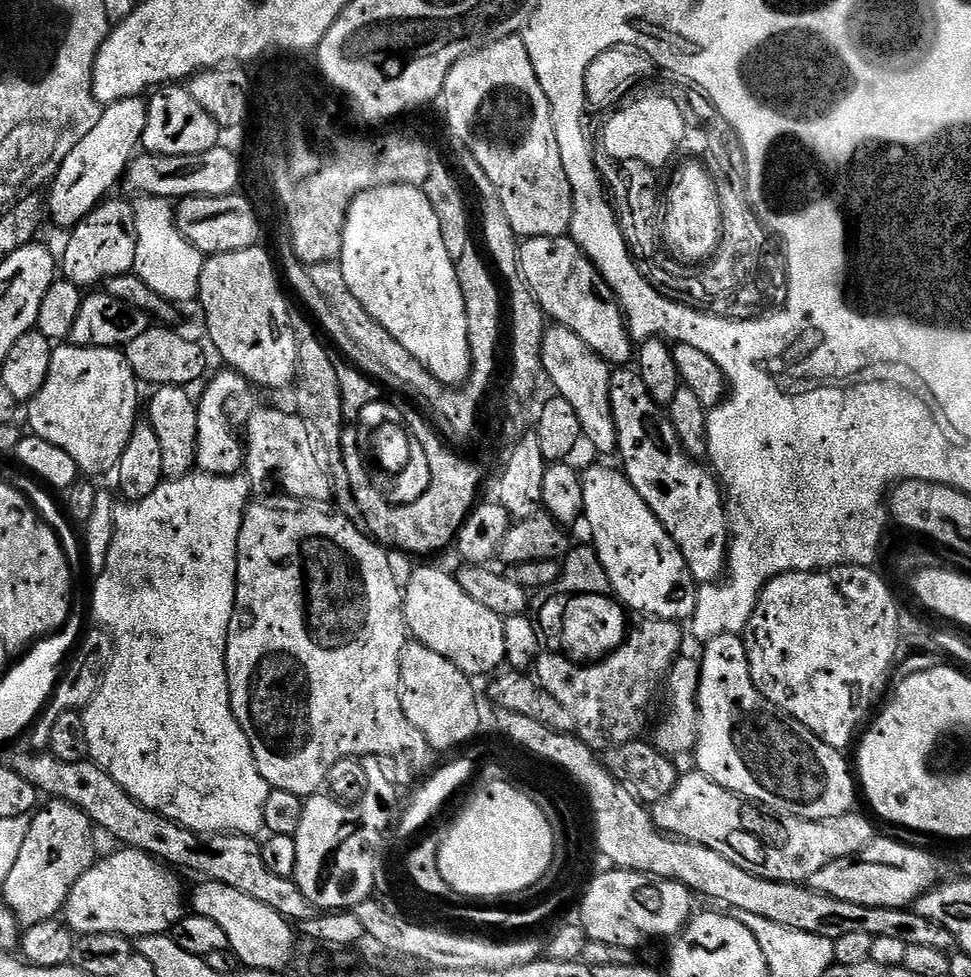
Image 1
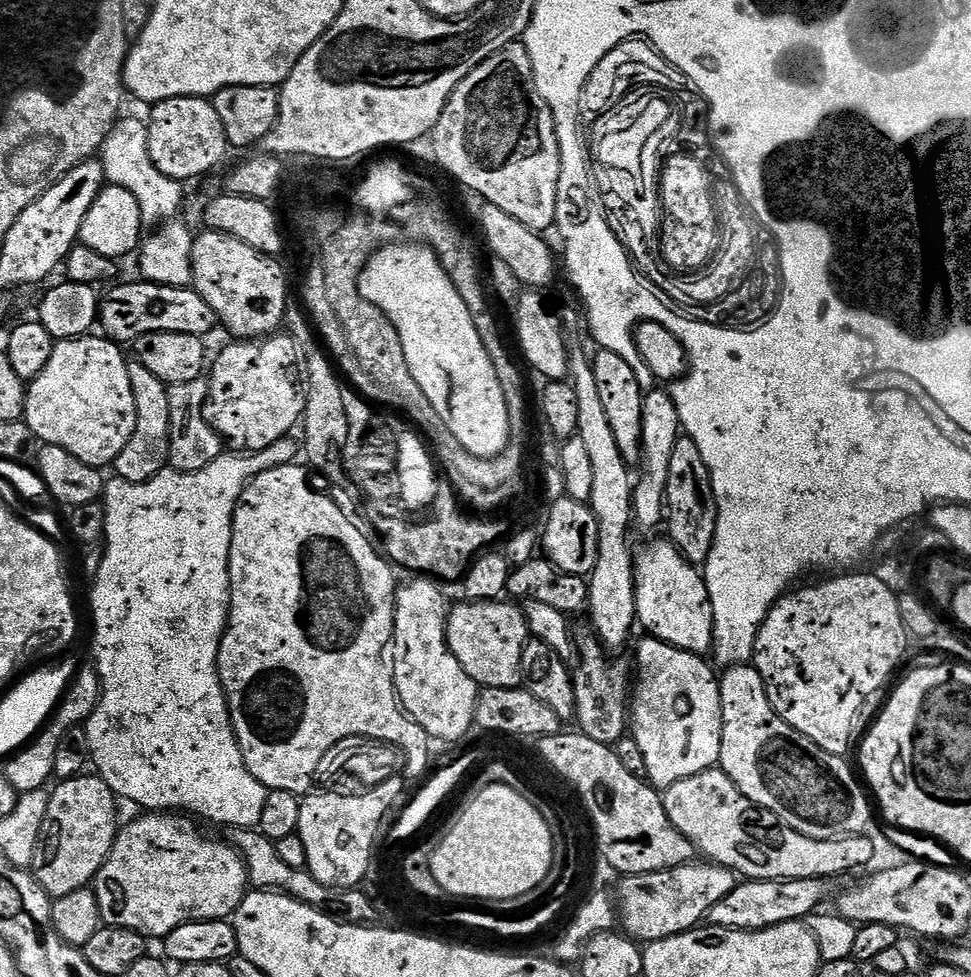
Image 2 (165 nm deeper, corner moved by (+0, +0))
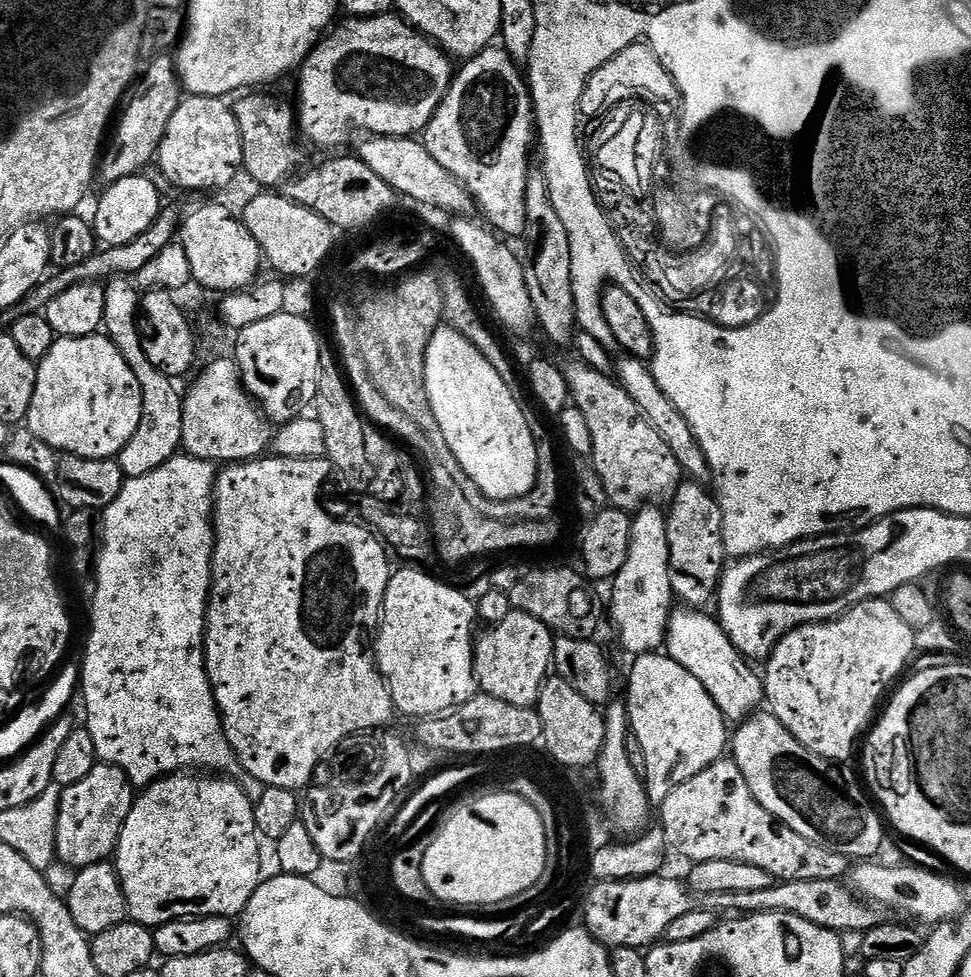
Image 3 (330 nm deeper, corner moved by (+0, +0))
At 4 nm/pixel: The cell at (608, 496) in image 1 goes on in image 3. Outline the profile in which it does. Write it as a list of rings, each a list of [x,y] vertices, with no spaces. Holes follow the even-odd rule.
[[[685,606],[673,611],[668,620],[666,655],[702,682],[706,693],[710,694],[726,721],[743,722],[765,703],[764,681],[757,673],[756,676],[752,673],[753,665],[736,649],[734,642],[730,642],[719,619],[715,615],[707,616],[706,613]]]

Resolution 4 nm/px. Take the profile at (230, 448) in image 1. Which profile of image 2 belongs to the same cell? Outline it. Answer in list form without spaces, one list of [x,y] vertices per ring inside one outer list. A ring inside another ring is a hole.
[[[273,334],[258,340],[237,339],[228,342],[216,361],[211,361],[207,373],[208,400],[204,404],[204,417],[229,449],[240,454],[266,450],[274,442],[285,439],[292,427],[304,419],[306,377],[302,371],[300,346],[291,334]]]

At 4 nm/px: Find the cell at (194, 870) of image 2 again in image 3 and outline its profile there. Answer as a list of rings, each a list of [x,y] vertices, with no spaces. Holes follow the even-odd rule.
[[[173,774],[163,776],[143,789],[144,792],[132,801],[132,809],[122,826],[122,834],[118,838],[118,846],[114,853],[116,872],[120,876],[120,885],[128,903],[128,915],[138,924],[144,924],[150,929],[157,929],[166,923],[174,923],[176,920],[190,920],[199,917],[220,916],[236,918],[243,912],[250,902],[254,890],[262,882],[260,876],[260,844],[261,837],[256,830],[254,822],[254,801],[244,792],[235,779],[225,778],[220,774]]]

